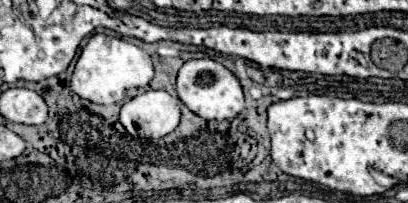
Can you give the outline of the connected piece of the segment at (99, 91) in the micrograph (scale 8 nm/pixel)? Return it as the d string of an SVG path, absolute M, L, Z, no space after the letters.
M94 34L94 36L90 36L88 44L80 52L80 58L78 58L74 74L72 74L70 88L80 98L90 100L94 104L116 104L128 94L128 90L144 88L144 86L148 86L148 82L152 78L154 78L152 60L142 48L138 48L136 44L130 44L118 36Z

